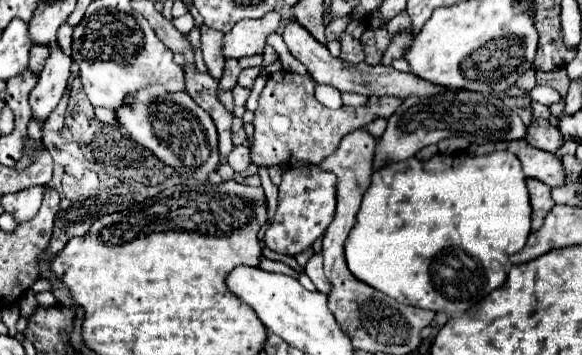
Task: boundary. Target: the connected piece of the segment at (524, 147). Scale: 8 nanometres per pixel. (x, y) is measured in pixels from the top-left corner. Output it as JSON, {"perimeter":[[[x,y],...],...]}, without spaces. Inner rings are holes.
{"perimeter":[[[525,140],[507,142],[505,150],[513,152],[521,160],[523,172],[527,178],[537,178],[551,188],[565,184],[565,170],[563,170],[561,158],[557,158],[555,154],[533,148]]]}

